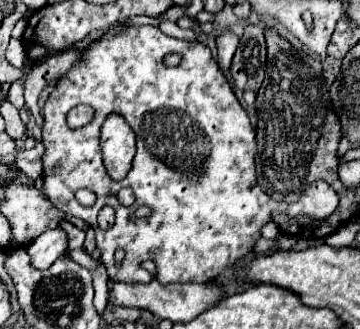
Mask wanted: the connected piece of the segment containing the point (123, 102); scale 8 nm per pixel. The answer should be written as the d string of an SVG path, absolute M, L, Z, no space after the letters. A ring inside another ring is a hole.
M126 27L120 33L104 35L94 41L80 59L72 65L72 69L54 85L54 91L48 95L48 101L42 109L44 127L42 127L42 181L44 193L54 203L56 209L64 211L70 217L78 217L86 221L96 233L96 245L102 251L102 263L108 269L110 279L116 281L136 281L150 283L150 273L142 269L142 261L152 259L158 267L156 279L160 283L206 283L214 279L218 273L232 267L236 261L246 257L252 251L256 239L260 239L260 229L266 221L270 221L272 211L284 211L290 217L308 215L314 219L326 219L338 207L336 191L324 183L312 183L306 187L296 203L278 203L270 199L256 181L254 173L254 157L256 157L256 133L250 125L250 119L236 95L232 93L230 83L222 75L218 63L212 59L206 43L200 41L182 41L170 35L164 35L158 27ZM178 53L182 55L180 65L166 67L164 55ZM76 105L92 105L96 109L94 119L80 127L70 129L66 123L66 113ZM118 113L126 119L136 135L136 155L132 161L130 173L122 181L114 181L102 163L100 151L100 127L108 115ZM84 187L96 193L96 203L92 207L84 207L76 201L74 193ZM122 187L132 187L136 195L136 203L132 207L122 207L116 193ZM110 205L116 211L114 227L102 231L98 227L98 211ZM142 205L152 207L152 215L148 219L132 219L134 211ZM116 249L124 249L124 259L118 265L114 259Z

